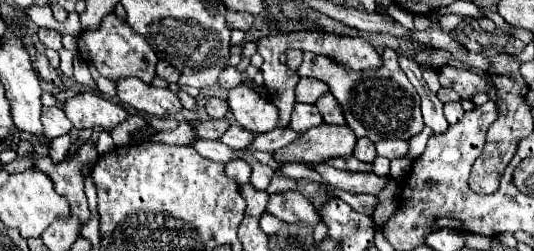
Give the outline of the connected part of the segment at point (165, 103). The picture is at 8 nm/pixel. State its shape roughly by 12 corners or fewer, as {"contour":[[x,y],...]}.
{"contour":[[136,77],[118,79],[120,103],[150,117],[182,109],[176,93]]}

